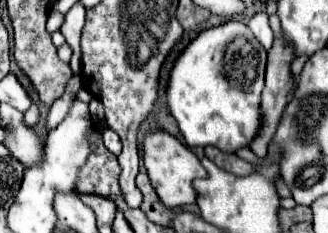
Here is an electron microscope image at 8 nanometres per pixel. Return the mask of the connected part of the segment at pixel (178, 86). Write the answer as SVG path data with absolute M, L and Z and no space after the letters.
M228 21L220 27L206 29L184 49L184 53L174 63L174 69L170 71L168 109L178 121L180 133L190 147L214 145L224 153L236 153L238 149L248 147L256 139L262 127L260 95L264 89L264 65L266 51L256 41L248 25L240 21Z

